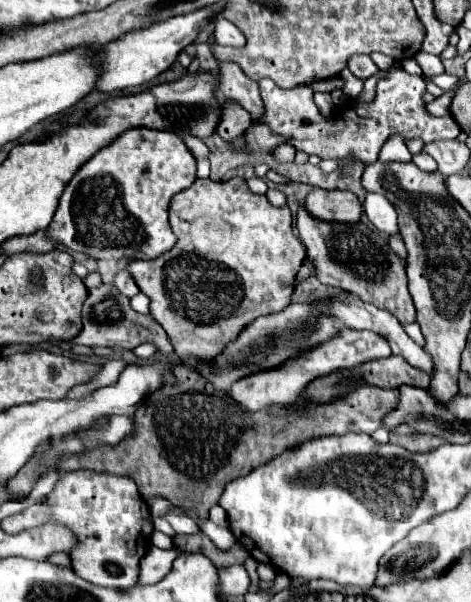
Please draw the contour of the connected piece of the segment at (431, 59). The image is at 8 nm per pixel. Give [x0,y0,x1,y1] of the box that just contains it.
[415,54,445,76]

